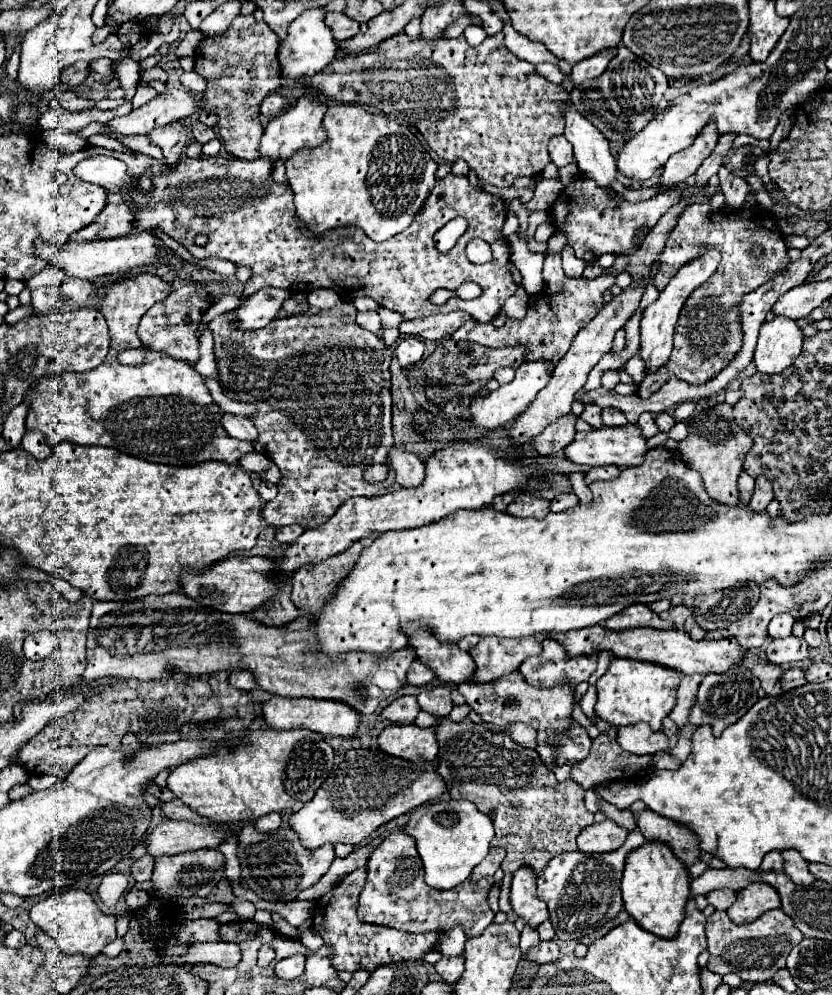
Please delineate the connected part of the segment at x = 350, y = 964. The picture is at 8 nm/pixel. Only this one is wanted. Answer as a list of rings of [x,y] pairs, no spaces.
[[[357,869],[345,879],[341,879],[327,895],[323,895],[315,903],[313,911],[313,929],[325,939],[327,945],[333,947],[333,965],[337,965],[337,971],[359,971],[365,969],[367,973],[373,973],[381,965],[397,963],[403,959],[419,959],[427,951],[435,947],[439,941],[439,933],[403,933],[389,927],[377,927],[369,925],[357,919],[357,899],[365,885],[367,869]]]

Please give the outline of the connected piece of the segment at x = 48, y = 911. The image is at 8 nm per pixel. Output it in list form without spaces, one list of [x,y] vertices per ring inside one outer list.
[[[70,889],[35,903],[31,907],[31,921],[49,937],[53,937],[59,949],[69,955],[81,953],[85,957],[95,957],[107,943],[115,941],[115,917],[103,915],[93,897],[81,889]]]

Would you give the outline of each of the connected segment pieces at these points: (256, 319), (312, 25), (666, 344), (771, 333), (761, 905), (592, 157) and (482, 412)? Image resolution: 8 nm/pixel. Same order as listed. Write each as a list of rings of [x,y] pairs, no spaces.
[[[265,287],[261,291],[257,291],[253,297],[243,297],[241,299],[241,307],[231,311],[235,315],[239,315],[239,323],[237,327],[241,329],[259,329],[269,325],[281,305],[293,295],[293,291],[289,289],[279,289],[279,287]]]
[[[311,9],[309,13],[303,13],[301,17],[297,17],[293,25],[289,25],[289,33],[279,43],[279,53],[277,53],[277,59],[281,65],[281,77],[301,83],[307,77],[321,73],[335,59],[335,53],[337,53],[335,39],[333,39],[333,33],[329,33],[329,27],[323,23],[323,17],[325,17],[325,9]]]
[[[707,249],[705,255],[701,255],[701,259],[691,261],[689,265],[683,265],[681,271],[669,281],[669,285],[661,291],[659,299],[655,303],[651,303],[641,317],[641,349],[639,355],[645,361],[645,369],[649,373],[655,373],[659,367],[669,363],[669,355],[673,349],[673,331],[675,331],[675,323],[681,311],[681,305],[685,303],[685,297],[689,297],[689,293],[693,293],[693,289],[697,285],[703,285],[717,269],[719,265],[719,253],[715,249]]]
[[[777,315],[773,321],[765,321],[755,349],[757,371],[771,375],[787,369],[801,353],[803,339],[801,327],[789,317]]]
[[[749,885],[737,895],[737,901],[731,905],[727,915],[731,917],[733,923],[743,925],[743,923],[753,923],[765,911],[777,909],[779,905],[781,905],[779,895],[773,887],[769,887],[769,885]]]
[[[567,105],[565,113],[565,137],[573,145],[575,161],[579,171],[593,179],[601,189],[611,191],[615,179],[617,179],[617,167],[615,159],[609,151],[609,141],[581,117],[573,105]]]
[[[527,361],[527,363],[523,363],[517,369],[515,379],[511,383],[501,385],[499,389],[491,391],[487,397],[479,397],[471,403],[473,419],[469,421],[469,425],[485,427],[485,429],[497,429],[497,427],[507,425],[515,417],[519,417],[525,407],[529,407],[529,403],[537,397],[537,393],[549,383],[551,375],[553,375],[553,365],[549,365],[549,361]]]

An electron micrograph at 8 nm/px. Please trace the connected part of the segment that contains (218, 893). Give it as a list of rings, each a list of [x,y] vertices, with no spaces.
[[[223,879],[223,881],[219,881],[217,885],[215,885],[215,897],[211,895],[209,899],[215,899],[217,903],[231,903],[233,901],[233,891],[231,891],[231,887],[229,887],[229,881],[227,879]]]

